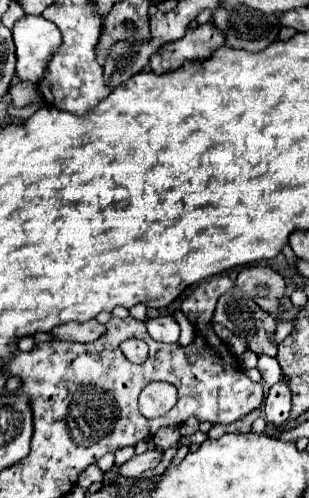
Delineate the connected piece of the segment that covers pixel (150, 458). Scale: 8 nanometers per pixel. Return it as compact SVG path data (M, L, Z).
M152 449L152 451L146 451L142 455L134 455L130 461L126 461L124 465L120 465L118 471L120 471L122 477L138 477L144 471L156 467L160 463L160 459L162 459L162 453L158 453L158 451Z

